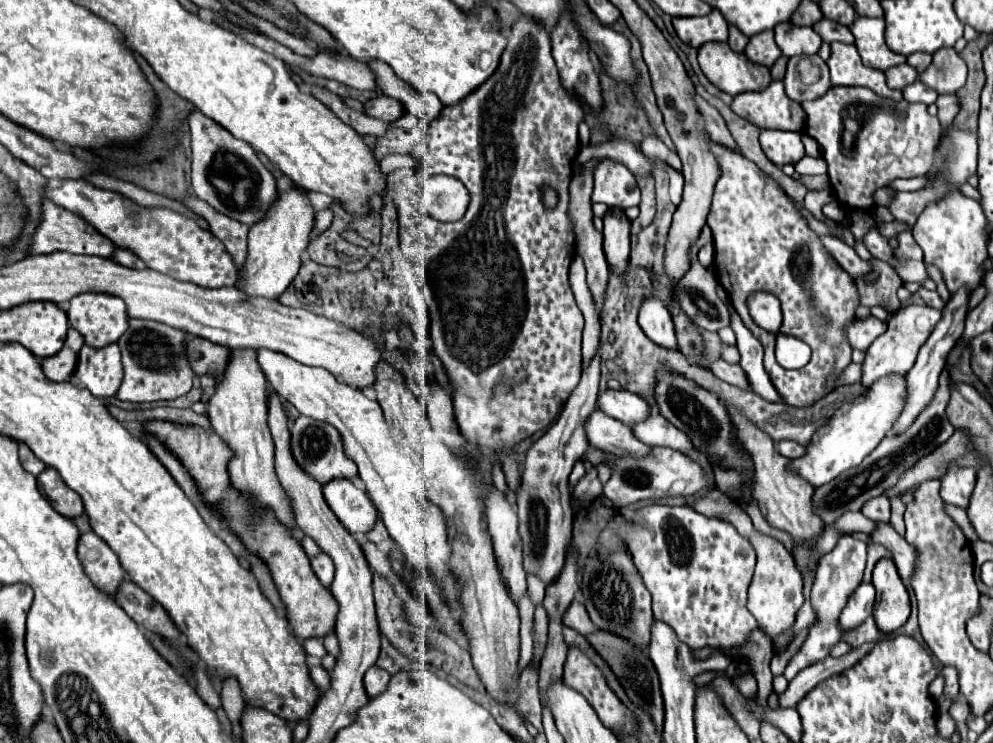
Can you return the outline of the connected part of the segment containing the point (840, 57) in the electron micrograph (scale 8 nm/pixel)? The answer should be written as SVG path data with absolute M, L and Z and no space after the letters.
M832 43L830 47L832 47L832 55L828 59L828 67L830 67L830 77L832 77L834 87L838 87L838 85L868 87L880 97L900 101L902 91L892 91L886 85L886 79L884 79L882 71L862 65L862 59L860 59L854 45Z

